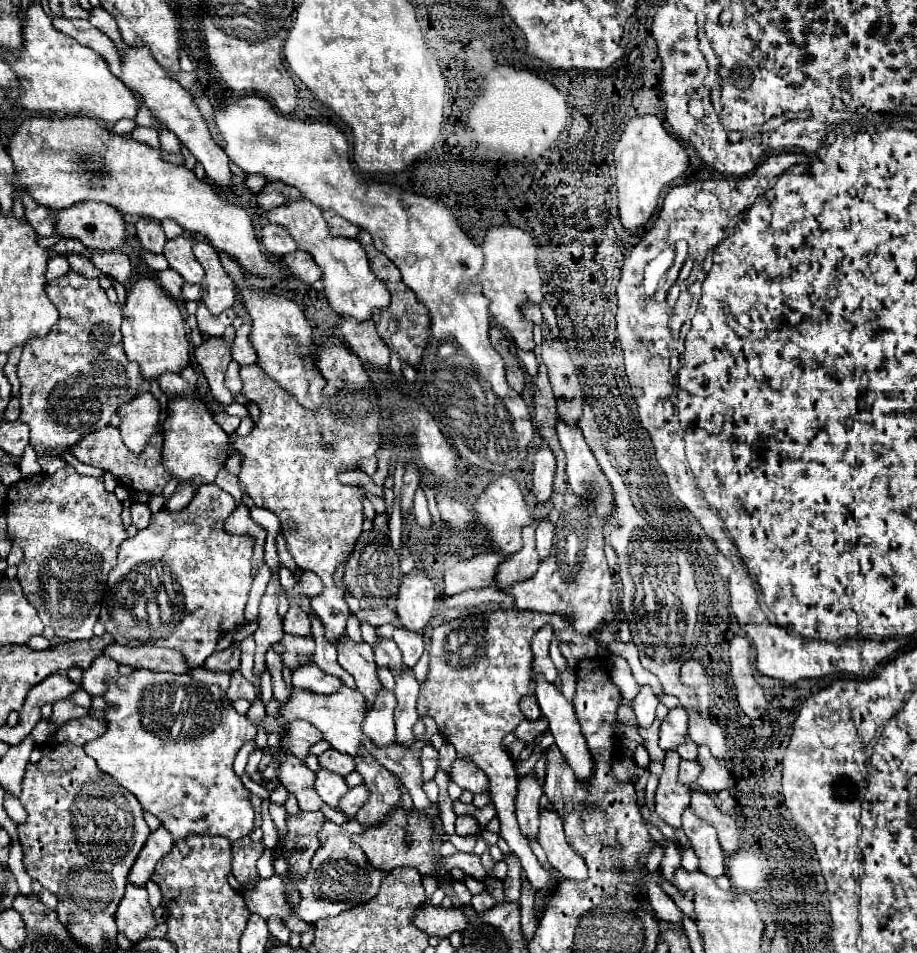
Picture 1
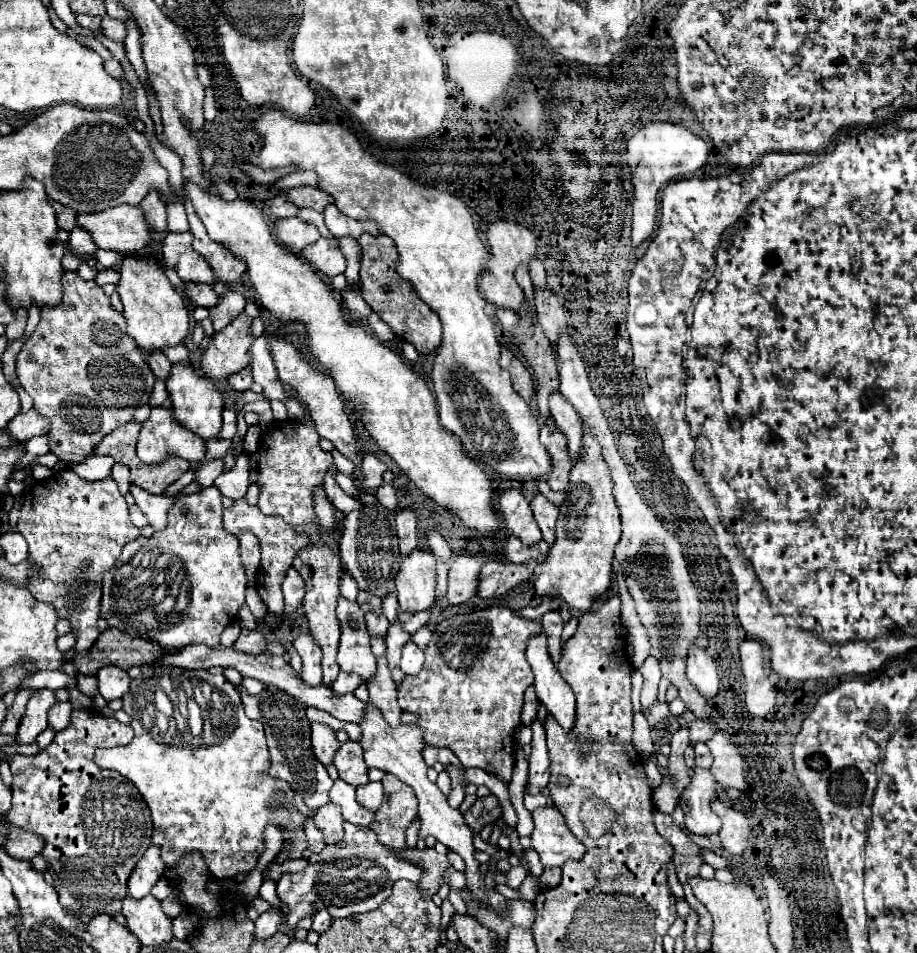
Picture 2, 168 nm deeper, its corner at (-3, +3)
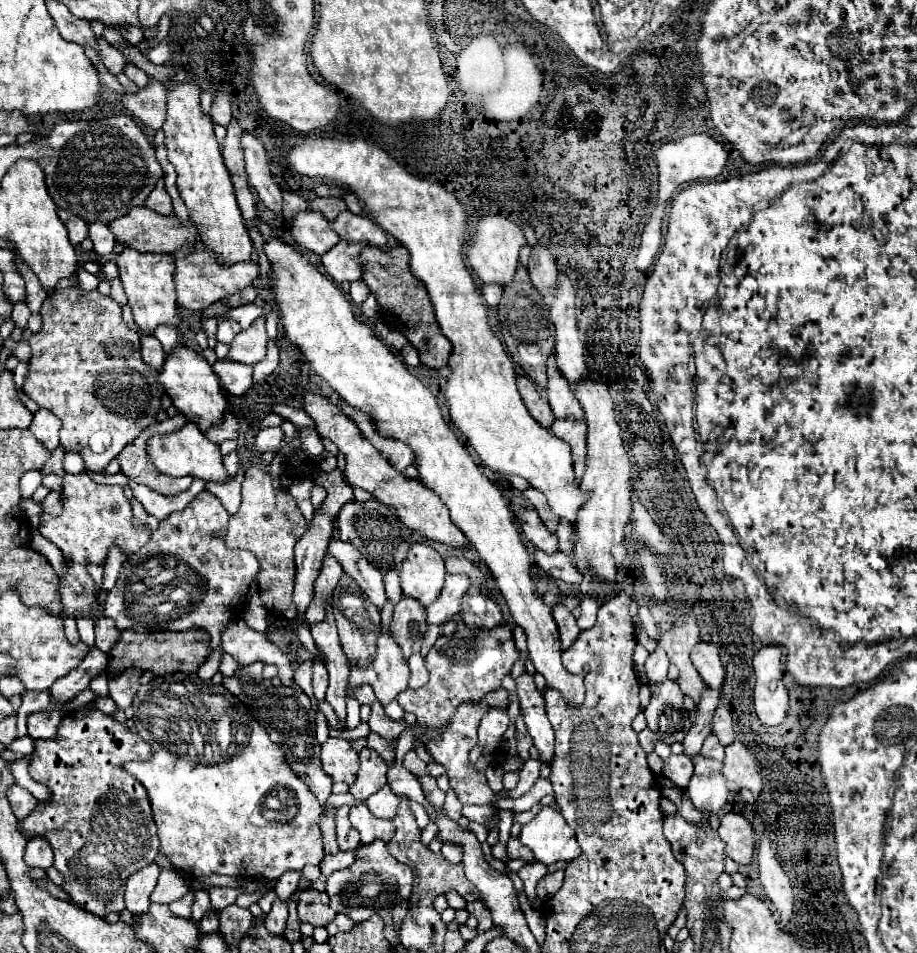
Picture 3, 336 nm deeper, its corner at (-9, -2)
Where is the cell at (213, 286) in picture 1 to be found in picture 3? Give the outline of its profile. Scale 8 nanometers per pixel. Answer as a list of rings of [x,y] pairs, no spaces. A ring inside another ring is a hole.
[[[194,81],[170,83],[168,87],[168,115],[164,123],[168,161],[178,173],[178,191],[190,211],[202,243],[212,249],[224,265],[248,261],[252,255],[252,239],[244,225],[242,213],[236,203],[230,173],[222,161],[220,145],[212,131],[212,119],[200,109],[200,89]]]

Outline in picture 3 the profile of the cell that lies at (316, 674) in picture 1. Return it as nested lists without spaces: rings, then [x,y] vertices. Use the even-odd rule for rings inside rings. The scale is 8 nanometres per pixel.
[[[364,685],[364,687],[356,689],[356,691],[354,691],[354,697],[360,701],[360,705],[372,705],[372,703],[374,703],[374,699],[376,699],[374,691],[372,691],[368,685]]]

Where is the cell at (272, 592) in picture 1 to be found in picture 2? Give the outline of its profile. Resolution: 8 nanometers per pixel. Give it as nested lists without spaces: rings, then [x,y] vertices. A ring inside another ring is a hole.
[[[236,500],[232,508],[224,510],[224,528],[230,534],[238,534],[242,530],[250,530],[256,534],[256,538],[260,540],[260,548],[262,548],[262,562],[258,568],[258,576],[256,576],[256,590],[260,594],[260,598],[264,600],[264,604],[268,606],[268,612],[274,618],[280,618],[284,614],[284,594],[282,594],[282,580],[288,572],[288,568],[292,566],[292,560],[296,556],[296,552],[300,548],[304,548],[308,544],[308,536],[304,532],[298,532],[294,526],[288,526],[282,518],[276,516],[266,516],[260,512],[258,506],[248,506],[248,502]]]

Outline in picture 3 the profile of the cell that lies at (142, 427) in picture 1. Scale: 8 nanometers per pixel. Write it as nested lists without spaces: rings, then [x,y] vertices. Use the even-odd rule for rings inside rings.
[[[186,423],[180,431],[170,435],[154,435],[148,443],[148,455],[152,463],[170,477],[196,477],[202,481],[214,481],[214,483],[228,483],[232,477],[226,475],[226,469],[222,465],[222,455],[216,443],[206,439],[202,431],[194,423]]]

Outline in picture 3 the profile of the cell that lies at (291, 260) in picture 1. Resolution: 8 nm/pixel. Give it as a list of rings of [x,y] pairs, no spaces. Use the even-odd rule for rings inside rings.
[[[342,239],[336,247],[320,257],[324,271],[334,283],[342,281],[356,281],[364,273],[364,263],[360,261],[362,249],[370,243],[348,243]]]

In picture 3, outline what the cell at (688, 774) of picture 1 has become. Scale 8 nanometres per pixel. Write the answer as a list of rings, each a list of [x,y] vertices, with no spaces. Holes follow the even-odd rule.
[[[708,735],[702,747],[702,755],[706,757],[714,757],[714,759],[724,759],[724,745],[720,743],[720,739],[716,735]]]

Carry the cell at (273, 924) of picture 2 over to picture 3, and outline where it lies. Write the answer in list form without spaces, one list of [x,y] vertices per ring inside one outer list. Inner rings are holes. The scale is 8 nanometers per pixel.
[[[276,897],[274,903],[272,903],[272,911],[264,917],[264,927],[266,927],[270,933],[280,935],[280,933],[286,929],[286,919],[288,919],[286,903]]]

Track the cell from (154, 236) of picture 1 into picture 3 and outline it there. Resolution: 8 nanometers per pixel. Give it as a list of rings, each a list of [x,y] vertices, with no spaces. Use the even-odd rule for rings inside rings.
[[[158,179],[154,191],[148,195],[146,207],[152,209],[152,211],[156,211],[156,213],[160,213],[160,215],[170,215],[174,211],[172,209],[172,201],[170,201],[166,189],[164,189],[164,181],[162,179]]]

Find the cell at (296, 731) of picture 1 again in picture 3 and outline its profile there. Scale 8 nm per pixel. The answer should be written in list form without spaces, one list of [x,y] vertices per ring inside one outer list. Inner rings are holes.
[[[330,737],[322,745],[320,763],[322,771],[326,771],[326,775],[330,775],[334,783],[342,781],[350,787],[358,775],[358,753],[344,739]]]

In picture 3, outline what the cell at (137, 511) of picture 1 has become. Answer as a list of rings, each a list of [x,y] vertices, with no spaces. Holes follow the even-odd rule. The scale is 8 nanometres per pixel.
[[[194,479],[188,491],[184,491],[184,493],[180,493],[180,495],[174,495],[174,497],[160,495],[160,493],[156,493],[156,491],[152,491],[150,487],[138,485],[138,483],[134,483],[134,481],[130,481],[128,485],[130,485],[130,489],[134,491],[134,497],[144,505],[144,509],[146,509],[150,515],[154,515],[158,521],[162,521],[162,519],[166,519],[170,513],[182,511],[182,509],[204,489],[206,483],[204,483],[202,479]]]

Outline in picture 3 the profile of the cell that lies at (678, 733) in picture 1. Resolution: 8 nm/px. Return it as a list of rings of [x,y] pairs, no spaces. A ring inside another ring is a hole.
[[[718,707],[714,713],[714,733],[720,737],[724,745],[734,743],[734,725],[732,725],[732,715],[728,707]]]

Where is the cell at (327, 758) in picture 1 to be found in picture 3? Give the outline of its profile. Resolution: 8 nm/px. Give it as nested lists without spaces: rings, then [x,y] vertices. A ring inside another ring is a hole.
[[[362,749],[360,751],[360,771],[358,771],[354,785],[350,787],[350,793],[360,801],[368,799],[372,793],[376,793],[386,783],[386,771],[388,767],[376,751]]]

